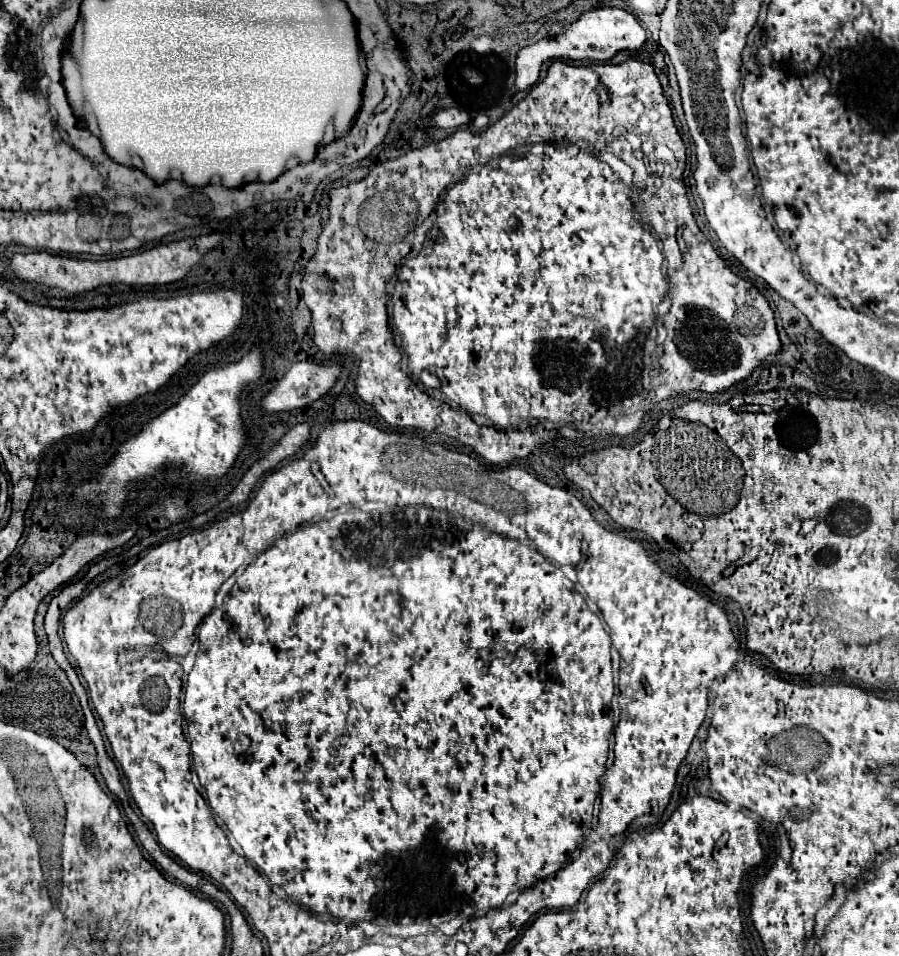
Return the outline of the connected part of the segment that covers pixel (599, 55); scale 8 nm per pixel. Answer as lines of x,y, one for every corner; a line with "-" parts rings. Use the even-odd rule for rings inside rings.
607,7
607,9
595,9
589,13
583,13
583,17
573,21
573,27
569,27
565,33
561,33
557,37
547,37
543,41
537,41
537,43
519,51
517,61
515,61
515,75
517,75
515,87
519,91
531,89
539,77
541,63
545,63
549,59
607,61
623,49
629,49
629,51
639,49
643,41
645,41
645,29
637,23
637,19
631,13
627,13
623,9

